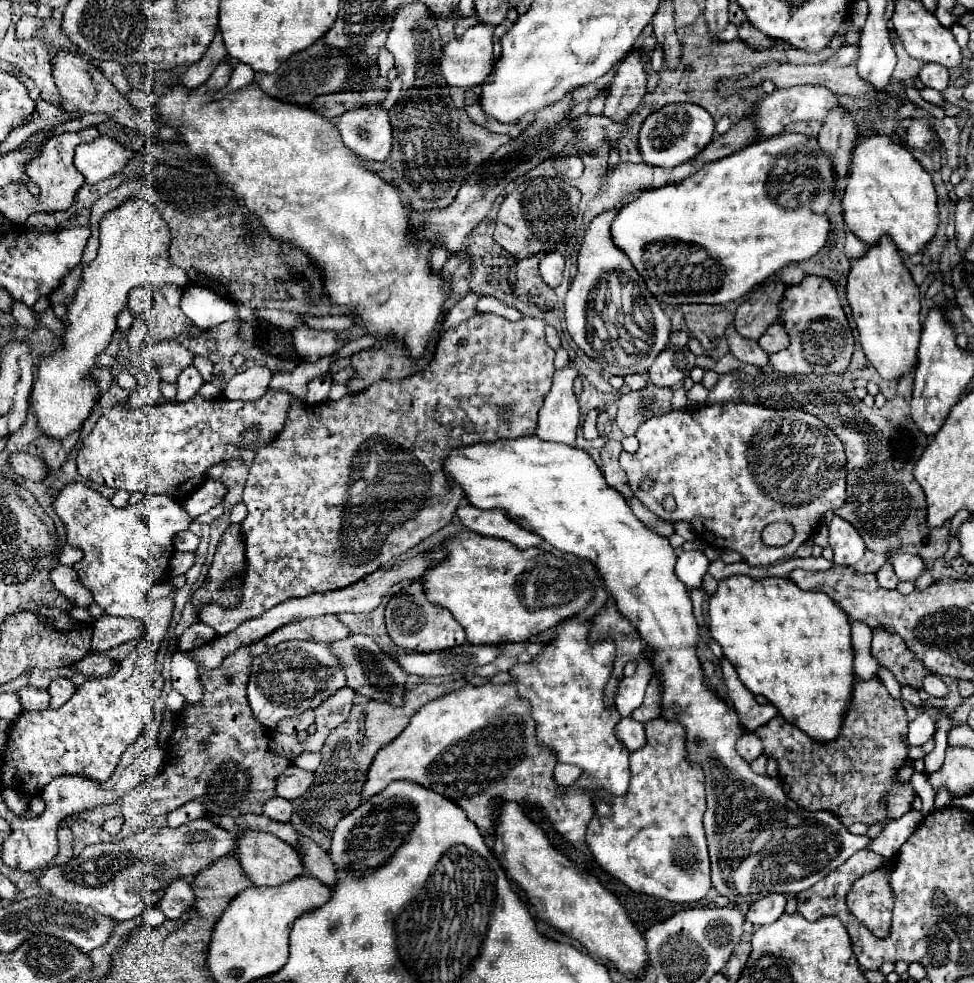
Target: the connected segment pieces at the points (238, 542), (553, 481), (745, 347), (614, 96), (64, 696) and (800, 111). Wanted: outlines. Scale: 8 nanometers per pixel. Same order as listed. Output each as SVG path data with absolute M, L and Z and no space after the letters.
M229 525L215 549L215 557L211 561L211 567L209 567L209 573L205 579L205 589L201 585L201 589L197 589L191 597L191 605L195 607L197 615L201 613L201 609L205 605L211 605L211 603L221 605L221 607L239 605L241 597L243 597L243 587L245 587L245 571L247 571L247 557L245 557L243 531L239 525Z
M539 437L495 441L491 445L479 443L453 451L445 461L445 473L463 487L471 505L479 509L503 509L523 529L537 533L559 551L573 553L575 557L589 561L597 569L601 583L615 601L619 613L639 631L645 655L649 657L653 669L651 675L661 683L661 717L685 727L687 757L705 773L705 835L711 857L711 881L719 895L725 895L731 903L753 903L767 893L797 895L827 877L853 853L867 849L871 843L867 835L849 833L843 821L831 811L807 811L799 807L785 793L779 777L753 773L749 763L737 755L737 737L747 733L747 729L741 725L737 711L705 687L705 675L697 657L699 627L693 615L689 589L675 575L675 549L669 545L667 537L653 533L635 517L627 499L605 483L603 473L589 453L561 443L545 443Z
M733 325L727 329L727 341L729 341L731 355L737 357L739 361L751 363L755 367L765 367L769 363L769 355L763 349L759 349L757 341L745 341L743 337L737 337Z
M633 49L617 67L611 85L609 95L605 101L605 115L615 121L625 121L637 109L641 103L645 91L647 91L647 79L649 73L645 69L647 65L647 53L643 49Z
M55 677L49 685L51 691L51 707L61 707L73 693L75 693L75 683L69 677Z
M801 85L801 87L789 87L789 89L775 89L771 95L763 95L759 103L755 105L755 125L763 133L763 137L781 135L785 125L795 121L825 121L825 117L837 107L839 97L833 97L829 89L823 85Z

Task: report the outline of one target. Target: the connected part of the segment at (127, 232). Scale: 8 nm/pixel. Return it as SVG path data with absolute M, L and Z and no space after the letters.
M135 199L135 201L127 201L125 205L115 207L113 211L105 213L105 217L101 219L99 231L101 235L99 235L97 257L81 273L81 283L71 303L67 305L67 315L63 321L63 335L59 337L59 347L53 349L47 357L41 357L35 383L33 383L33 391L29 397L31 411L37 417L37 427L41 435L51 437L51 439L65 439L67 435L81 429L87 417L91 415L91 409L95 407L97 395L99 395L99 385L97 385L97 379L93 377L93 371L97 369L97 355L101 355L107 349L107 345L113 339L113 333L117 331L115 317L119 311L125 309L127 293L139 285L143 287L157 287L165 283L175 283L179 287L189 285L189 277L177 273L177 269L169 265L169 253L167 253L169 229L165 229L161 215L151 203L143 199Z

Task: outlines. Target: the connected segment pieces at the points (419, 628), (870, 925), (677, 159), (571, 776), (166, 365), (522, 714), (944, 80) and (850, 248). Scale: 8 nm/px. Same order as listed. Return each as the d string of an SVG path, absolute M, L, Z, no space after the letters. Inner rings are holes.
M413 581L409 587L401 589L391 597L385 609L385 621L387 621L387 633L393 639L393 643L407 651L431 653L431 651L443 651L465 643L463 627L453 619L453 615L447 609L433 605L425 599L419 581Z
M887 871L867 873L857 879L847 893L849 911L877 937L885 937L891 927L893 893L889 889Z
M669 103L653 111L641 125L639 131L639 153L643 163L673 169L689 159L693 159L701 149L713 139L713 117L693 103Z
M559 765L554 768L554 778L556 782L563 786L568 786L579 777L579 769L571 767L571 765Z
M161 341L155 345L153 361L157 363L159 375L165 383L175 383L179 373L193 363L193 353L177 341Z
M511 683L465 685L425 703L411 717L407 729L377 751L359 795L361 799L369 799L393 781L413 781L455 801L489 835L495 815L489 809L489 797L499 795L509 801L539 803L564 840L584 841L587 825L593 819L591 797L583 791L559 795L553 781L555 763L553 753L537 745L529 705L517 697Z
M925 63L925 67L919 73L919 79L925 87L943 91L949 85L949 71L939 63Z
M847 231L847 235L845 235L845 255L849 259L857 259L865 253L865 249L867 249L867 245L863 241L859 241L851 231Z

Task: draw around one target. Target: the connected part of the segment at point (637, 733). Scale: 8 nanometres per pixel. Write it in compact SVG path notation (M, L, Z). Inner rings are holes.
M623 717L619 723L617 723L617 729L615 729L619 741L629 749L629 751L637 751L645 745L645 727L643 723L639 721L633 721L631 717Z

